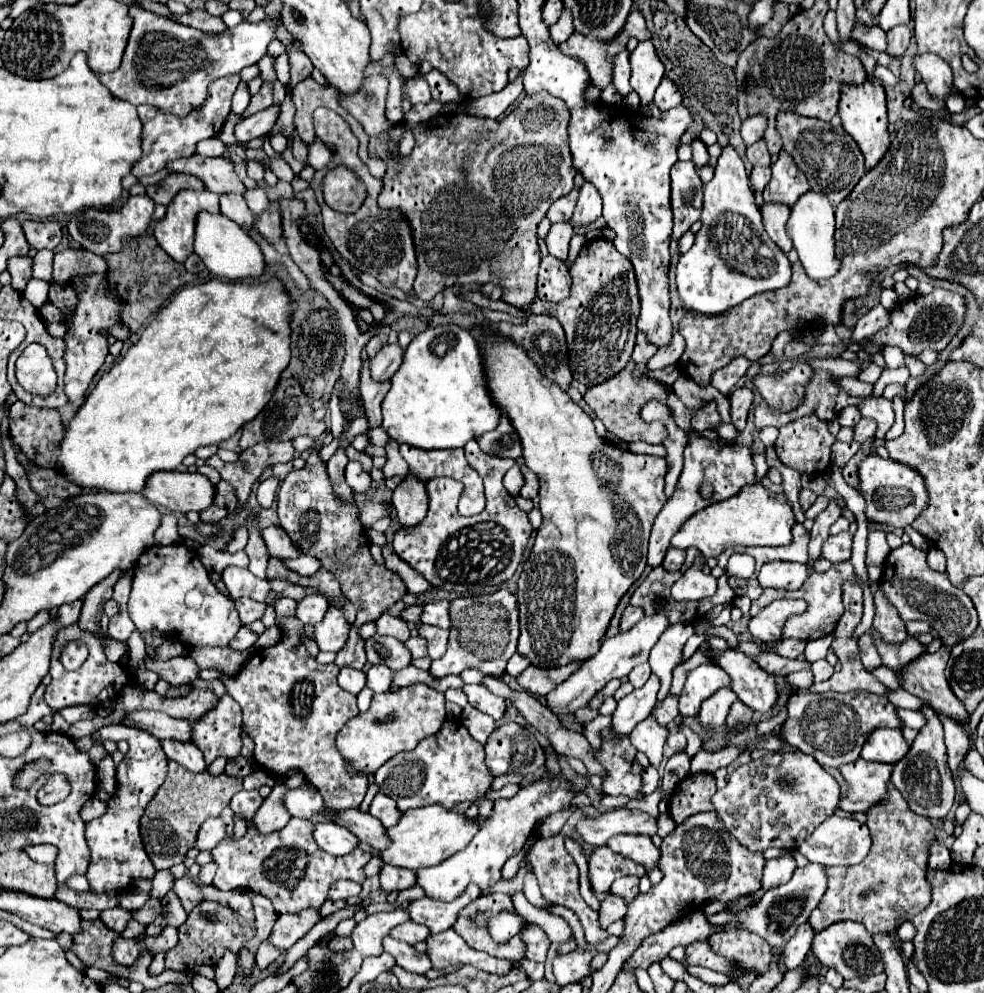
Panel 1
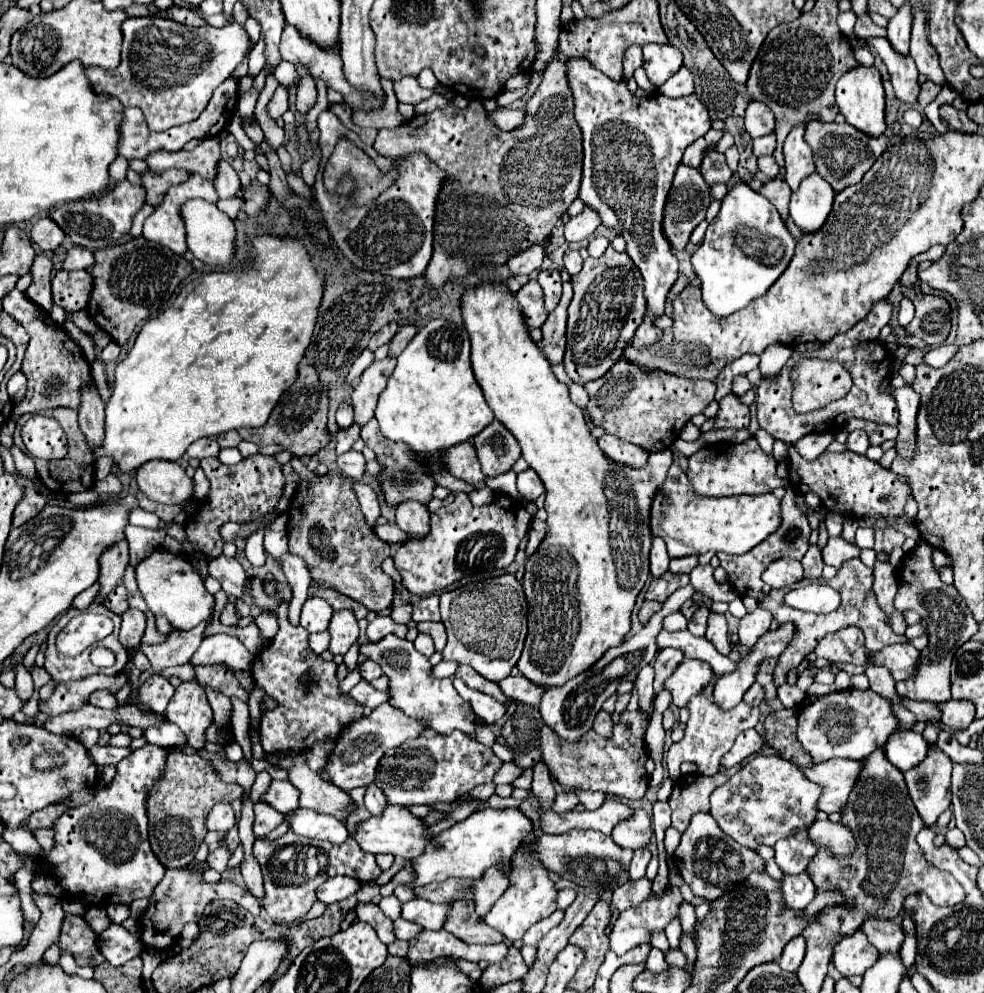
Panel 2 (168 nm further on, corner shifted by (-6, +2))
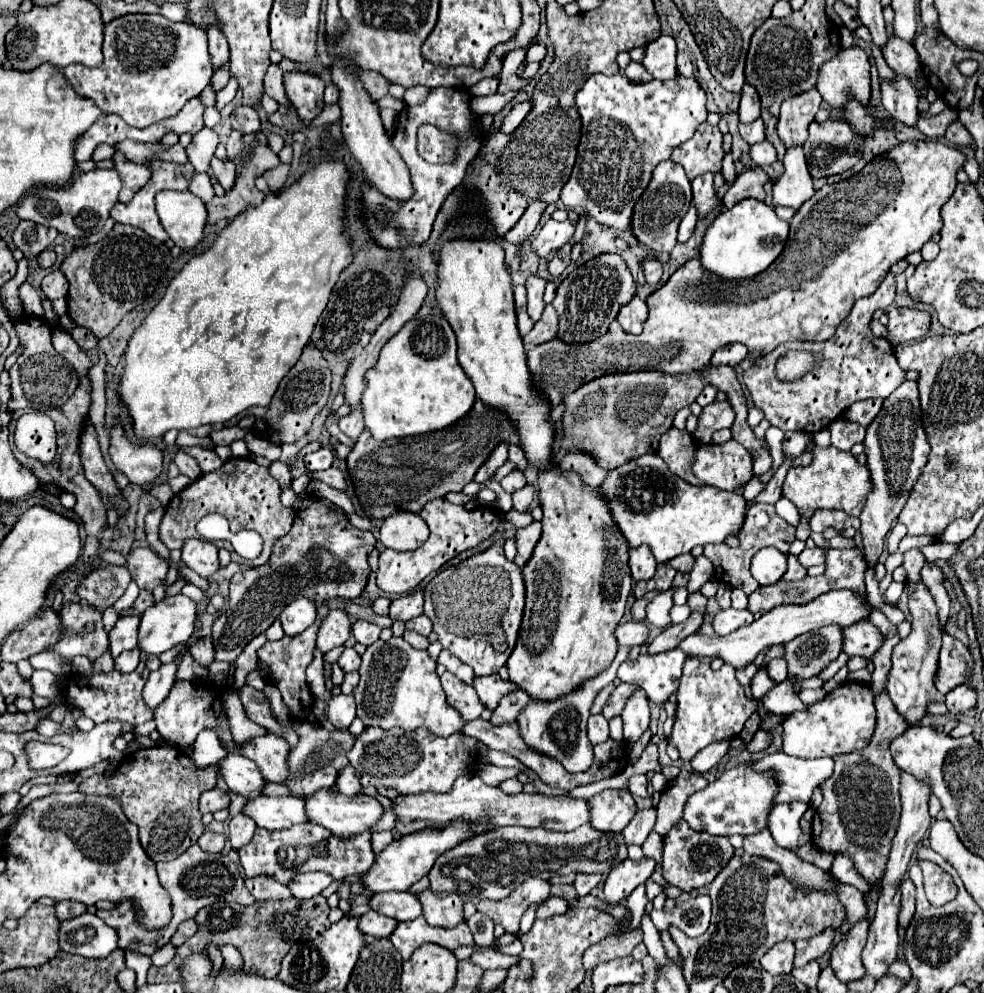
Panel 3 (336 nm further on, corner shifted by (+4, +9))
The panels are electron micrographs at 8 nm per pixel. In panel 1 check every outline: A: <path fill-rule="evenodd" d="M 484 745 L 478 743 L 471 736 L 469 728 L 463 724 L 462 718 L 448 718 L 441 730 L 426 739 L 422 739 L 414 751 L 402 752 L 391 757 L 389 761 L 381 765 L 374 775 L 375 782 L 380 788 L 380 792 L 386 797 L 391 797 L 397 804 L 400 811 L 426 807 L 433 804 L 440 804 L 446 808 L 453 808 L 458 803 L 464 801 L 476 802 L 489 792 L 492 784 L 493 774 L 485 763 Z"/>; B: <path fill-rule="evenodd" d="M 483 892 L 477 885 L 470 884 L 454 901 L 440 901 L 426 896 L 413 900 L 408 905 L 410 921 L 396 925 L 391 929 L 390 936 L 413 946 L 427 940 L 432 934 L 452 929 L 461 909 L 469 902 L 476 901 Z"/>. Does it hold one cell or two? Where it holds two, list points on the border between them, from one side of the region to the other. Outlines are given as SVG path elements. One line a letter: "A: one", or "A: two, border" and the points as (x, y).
A: one
B: two, border (410, 920), (422, 923), (432, 933)

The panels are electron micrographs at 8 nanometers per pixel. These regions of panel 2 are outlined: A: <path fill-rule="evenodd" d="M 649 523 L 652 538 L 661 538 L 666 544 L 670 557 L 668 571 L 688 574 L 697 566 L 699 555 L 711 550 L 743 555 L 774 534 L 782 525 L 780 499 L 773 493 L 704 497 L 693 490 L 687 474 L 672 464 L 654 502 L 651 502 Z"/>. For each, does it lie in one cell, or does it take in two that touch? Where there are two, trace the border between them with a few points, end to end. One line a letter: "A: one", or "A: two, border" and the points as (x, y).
A: two, border (697, 556), (689, 555), (670, 558)

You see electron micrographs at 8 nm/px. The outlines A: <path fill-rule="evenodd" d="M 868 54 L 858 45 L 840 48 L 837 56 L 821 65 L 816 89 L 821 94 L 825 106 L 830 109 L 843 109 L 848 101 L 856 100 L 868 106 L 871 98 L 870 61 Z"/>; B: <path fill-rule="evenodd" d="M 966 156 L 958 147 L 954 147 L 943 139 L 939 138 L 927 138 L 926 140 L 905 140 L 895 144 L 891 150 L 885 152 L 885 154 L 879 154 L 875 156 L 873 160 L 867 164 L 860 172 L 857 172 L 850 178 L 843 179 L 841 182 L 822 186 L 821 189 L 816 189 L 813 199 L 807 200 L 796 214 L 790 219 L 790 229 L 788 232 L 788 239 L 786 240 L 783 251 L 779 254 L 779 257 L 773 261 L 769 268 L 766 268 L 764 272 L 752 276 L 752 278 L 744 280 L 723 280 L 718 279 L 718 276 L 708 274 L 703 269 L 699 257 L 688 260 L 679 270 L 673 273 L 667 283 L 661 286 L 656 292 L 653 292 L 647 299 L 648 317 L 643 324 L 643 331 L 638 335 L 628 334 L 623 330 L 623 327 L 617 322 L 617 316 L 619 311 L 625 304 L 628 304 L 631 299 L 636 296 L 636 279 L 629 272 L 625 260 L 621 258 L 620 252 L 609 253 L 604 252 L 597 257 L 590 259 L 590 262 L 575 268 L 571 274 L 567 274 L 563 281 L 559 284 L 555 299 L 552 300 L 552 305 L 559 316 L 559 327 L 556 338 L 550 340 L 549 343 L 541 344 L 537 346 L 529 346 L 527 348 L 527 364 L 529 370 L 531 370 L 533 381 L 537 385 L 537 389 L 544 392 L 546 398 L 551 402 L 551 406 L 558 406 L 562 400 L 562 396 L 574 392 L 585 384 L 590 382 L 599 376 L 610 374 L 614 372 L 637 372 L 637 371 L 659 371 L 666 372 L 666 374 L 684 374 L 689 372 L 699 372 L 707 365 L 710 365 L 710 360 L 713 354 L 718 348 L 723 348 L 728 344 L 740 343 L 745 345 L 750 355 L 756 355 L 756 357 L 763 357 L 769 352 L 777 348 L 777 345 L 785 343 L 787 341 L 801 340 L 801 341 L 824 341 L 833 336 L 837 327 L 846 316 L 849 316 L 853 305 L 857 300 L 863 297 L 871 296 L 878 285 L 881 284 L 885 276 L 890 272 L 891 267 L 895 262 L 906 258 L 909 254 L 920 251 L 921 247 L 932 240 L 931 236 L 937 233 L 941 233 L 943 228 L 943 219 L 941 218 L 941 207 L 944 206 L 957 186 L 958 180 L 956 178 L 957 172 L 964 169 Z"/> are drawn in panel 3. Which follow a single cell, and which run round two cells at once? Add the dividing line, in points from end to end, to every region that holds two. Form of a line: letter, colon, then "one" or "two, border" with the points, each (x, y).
A: one
B: two, border (615, 318), (608, 325), (608, 330), (591, 342), (572, 344), (556, 338)

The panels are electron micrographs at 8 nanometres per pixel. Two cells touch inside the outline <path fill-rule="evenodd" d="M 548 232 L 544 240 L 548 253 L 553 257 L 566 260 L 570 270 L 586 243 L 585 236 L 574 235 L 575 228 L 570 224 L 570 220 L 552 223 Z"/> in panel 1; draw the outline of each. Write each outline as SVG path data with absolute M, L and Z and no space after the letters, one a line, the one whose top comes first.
M570 220L552 223L548 232L544 240L548 253L553 257L566 260L568 258L569 241L575 233L573 224L570 224Z
M578 234L574 235L571 241L569 241L569 251L567 254L568 258L566 259L569 270L573 266L572 264L575 263L575 259L578 257L585 243L586 243L585 236Z

